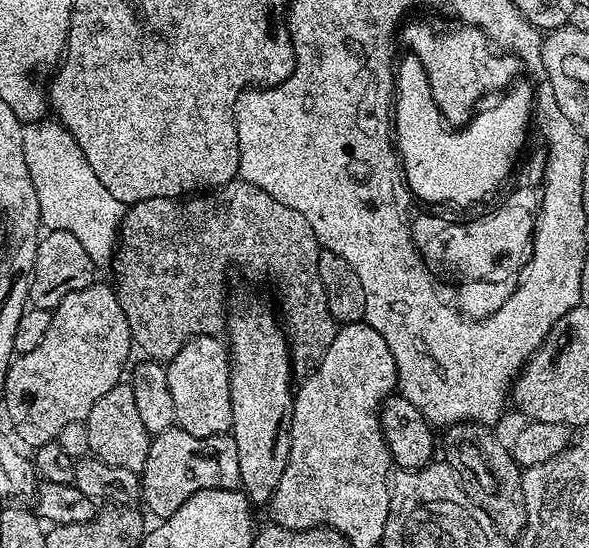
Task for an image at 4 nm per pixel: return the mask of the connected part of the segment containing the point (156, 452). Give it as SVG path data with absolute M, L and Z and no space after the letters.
M173 426L153 435L150 454L146 454L146 466L139 477L143 507L148 507L156 518L167 518L198 491L240 488L238 446L231 434L198 438Z

